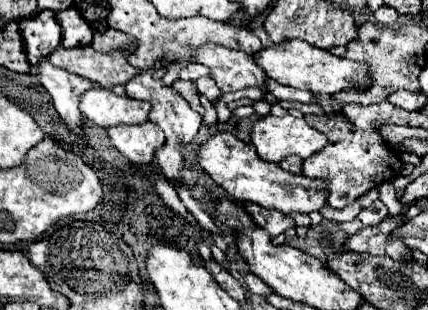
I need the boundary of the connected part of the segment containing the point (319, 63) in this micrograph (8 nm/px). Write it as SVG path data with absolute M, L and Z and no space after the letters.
M288 40L286 44L278 44L274 48L264 48L262 52L256 54L258 64L266 72L266 76L278 80L280 84L300 88L300 90L310 90L314 94L336 94L342 90L350 88L360 88L370 82L370 70L366 62L356 62L348 60L342 56L334 56L328 50L314 48L312 44L304 40Z

